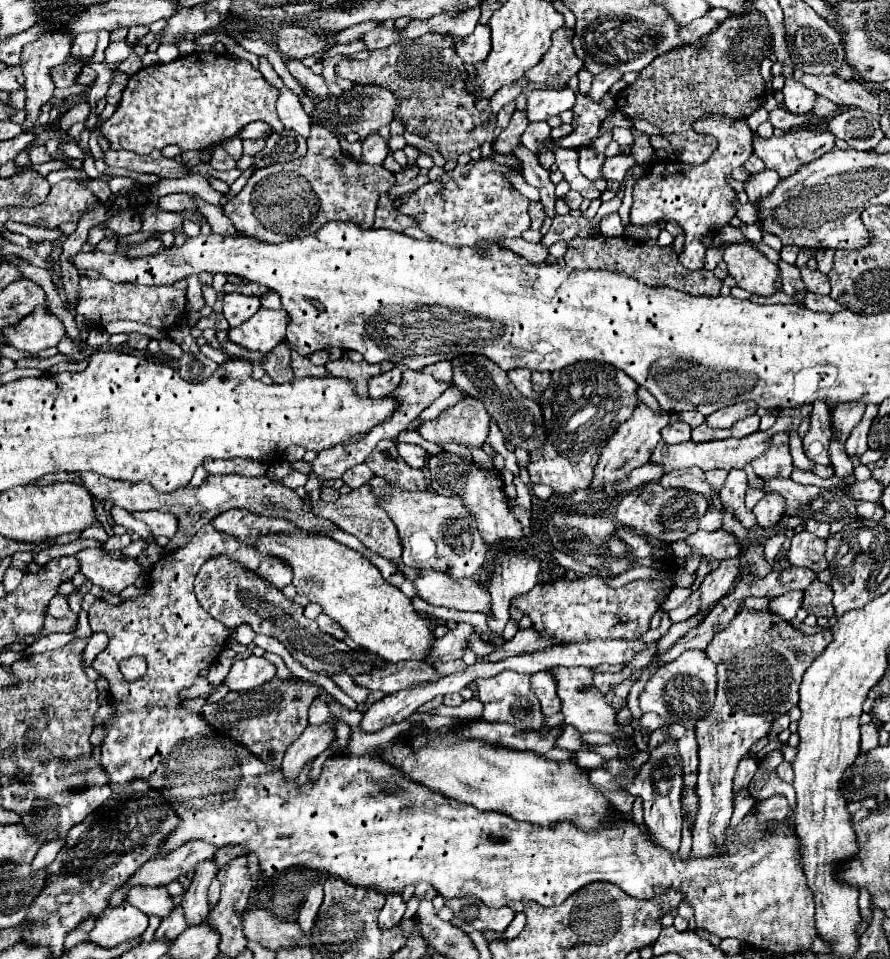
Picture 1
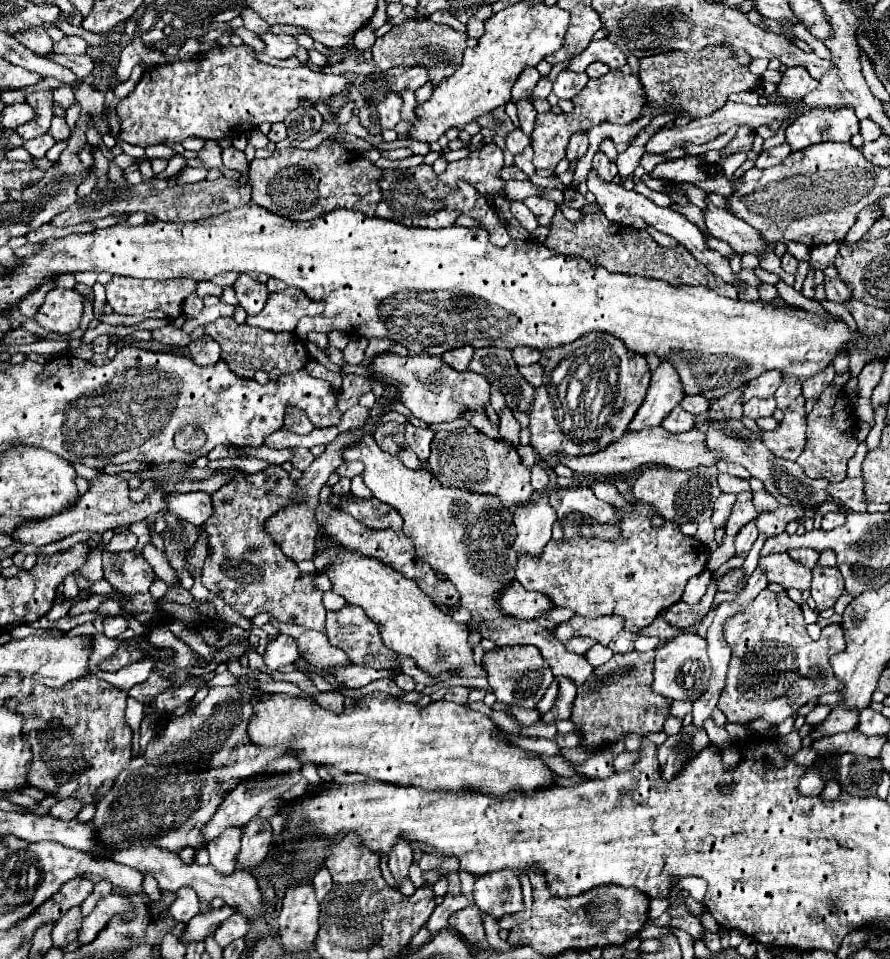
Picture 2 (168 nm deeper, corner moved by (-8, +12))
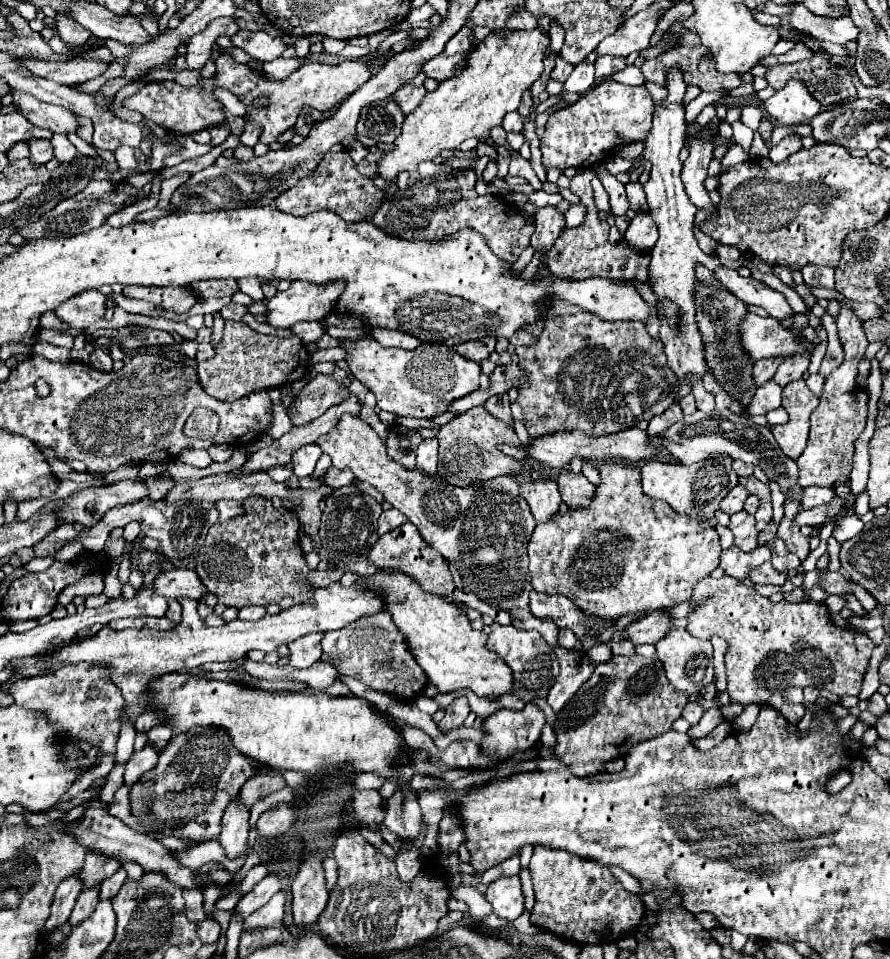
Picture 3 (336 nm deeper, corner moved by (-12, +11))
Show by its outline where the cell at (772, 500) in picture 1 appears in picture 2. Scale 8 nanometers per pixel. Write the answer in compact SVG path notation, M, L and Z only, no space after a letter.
M765 489L753 493L753 507L759 511L759 513L765 513L765 511L775 511L775 507L779 507L779 501L767 493Z

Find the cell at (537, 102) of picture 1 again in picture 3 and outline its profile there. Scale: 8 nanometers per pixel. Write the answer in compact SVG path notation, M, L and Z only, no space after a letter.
M579 62L575 66L575 70L571 72L571 76L563 82L563 92L573 98L573 96L579 96L579 94L585 94L595 82L595 68L593 64L587 64L587 62Z

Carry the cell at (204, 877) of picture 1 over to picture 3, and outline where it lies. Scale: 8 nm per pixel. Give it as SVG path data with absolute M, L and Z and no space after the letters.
M235 800L225 808L223 820L221 820L221 834L219 842L225 850L225 856L229 860L245 858L247 856L247 836L251 832L249 824L249 808L237 804Z

